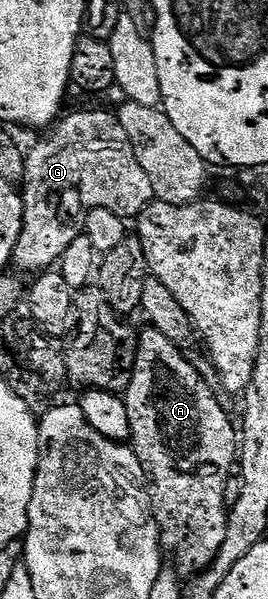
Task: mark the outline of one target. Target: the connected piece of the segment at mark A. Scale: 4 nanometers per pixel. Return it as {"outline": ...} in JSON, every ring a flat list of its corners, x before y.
{"outline":[[146,326,144,330,145,332,142,330,140,334,138,334,137,356,135,357,135,365,133,366,133,376,129,382,129,387,123,392,125,408,127,409,127,421,131,421,129,439,131,440,133,452,139,457,141,468,145,470,149,502,153,509,153,518,157,520,157,529,161,533,161,546,164,554,168,556,168,558,169,555,173,558,174,564,172,563,172,566,175,568,178,576,186,577,185,575,189,575,188,577,196,577,212,566,227,531,229,508,225,506,225,493,227,491,227,481,231,478,231,472,234,470,237,461,239,435,235,430,234,420,233,423,229,420,228,413,221,408,220,401,213,396,214,388,198,373,193,362,163,333,159,333,159,329]]}

